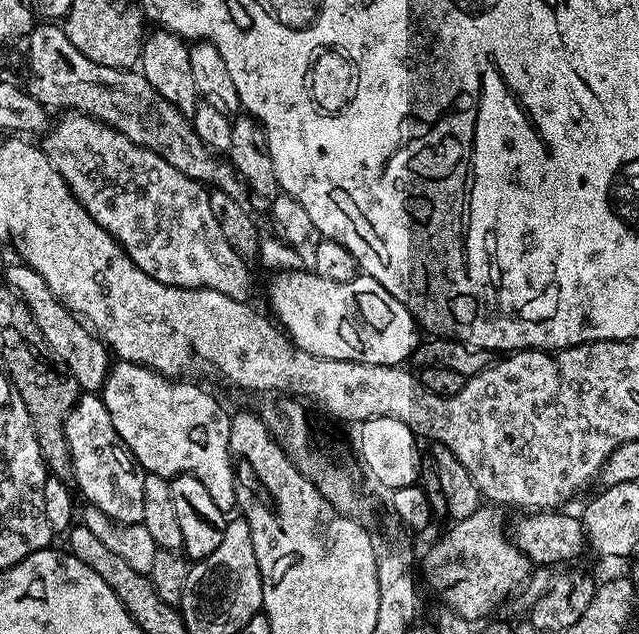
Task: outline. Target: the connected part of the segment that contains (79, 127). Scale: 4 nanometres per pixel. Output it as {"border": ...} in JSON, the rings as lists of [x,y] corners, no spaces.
{"border":[[[68,110],[60,115],[63,116],[56,123],[54,120],[53,126],[42,136],[42,139],[44,138],[41,140],[43,152],[47,154],[48,161],[57,169],[57,173],[61,173],[61,177],[69,185],[69,189],[75,194],[77,201],[91,214],[93,221],[97,221],[97,225],[101,225],[123,246],[123,251],[131,258],[133,265],[137,265],[137,269],[149,273],[149,277],[153,277],[170,287],[200,287],[217,293],[225,293],[225,297],[233,297],[244,301],[252,298],[250,296],[251,271],[247,268],[246,261],[243,260],[246,258],[236,247],[229,243],[217,221],[217,217],[213,217],[211,196],[204,184],[185,177],[185,173],[181,173],[181,169],[173,169],[173,165],[169,165],[169,161],[165,161],[157,153],[129,141],[129,137],[125,137],[120,131],[113,130],[108,123],[100,123],[98,119],[94,119],[91,115],[85,115],[82,111]]]}

